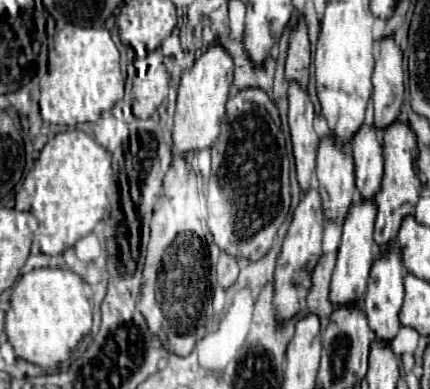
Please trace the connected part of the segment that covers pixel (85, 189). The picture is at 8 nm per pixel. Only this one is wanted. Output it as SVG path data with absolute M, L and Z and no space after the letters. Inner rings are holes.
M67 130L51 138L29 172L35 180L31 212L39 220L35 232L43 254L61 254L79 238L93 232L109 204L107 190L113 184L111 154L83 130Z

